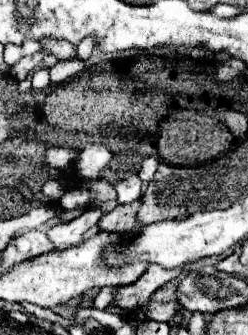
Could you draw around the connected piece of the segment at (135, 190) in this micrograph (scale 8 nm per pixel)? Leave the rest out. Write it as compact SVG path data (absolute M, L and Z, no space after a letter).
M132 174L130 178L118 182L118 184L114 186L116 196L118 196L118 204L128 204L128 202L138 200L138 198L142 196L140 184L142 184L142 180L138 178L138 174Z

